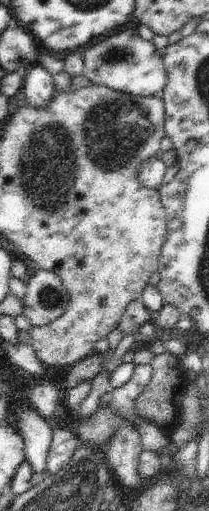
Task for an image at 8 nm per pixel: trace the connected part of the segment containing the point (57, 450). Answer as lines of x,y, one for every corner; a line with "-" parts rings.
63,428
53,430
53,438
49,444
49,452
47,452
47,472
53,476
59,470
65,470
77,446
83,446
83,442
77,436
73,436
71,432

